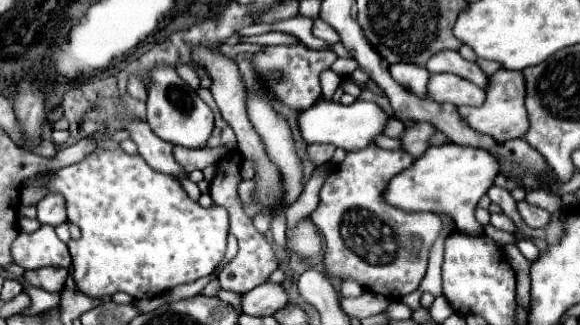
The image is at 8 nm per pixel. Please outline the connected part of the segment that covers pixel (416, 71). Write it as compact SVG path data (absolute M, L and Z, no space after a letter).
M396 63L396 65L390 65L390 73L408 91L412 91L420 97L426 95L426 91L428 91L426 85L428 85L430 73L424 67L414 65L414 63Z

